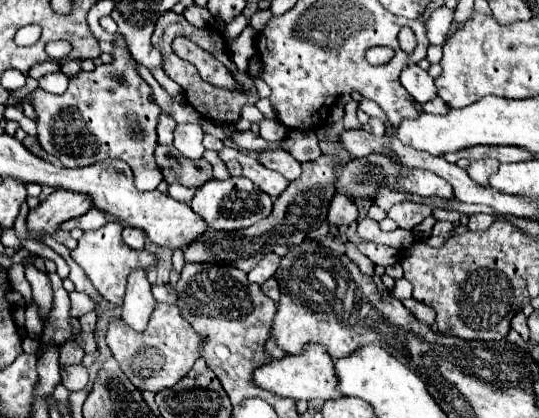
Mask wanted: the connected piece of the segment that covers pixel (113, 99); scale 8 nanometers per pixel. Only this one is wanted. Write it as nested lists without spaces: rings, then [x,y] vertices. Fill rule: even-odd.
[[[118,36],[114,48],[112,64],[102,64],[94,72],[80,72],[76,78],[70,78],[64,94],[56,96],[42,88],[32,92],[32,106],[38,116],[38,142],[66,168],[90,166],[106,158],[124,160],[134,172],[136,186],[154,190],[164,178],[154,162],[160,108],[154,104],[152,88],[136,74],[122,36]]]

